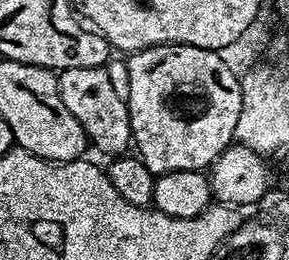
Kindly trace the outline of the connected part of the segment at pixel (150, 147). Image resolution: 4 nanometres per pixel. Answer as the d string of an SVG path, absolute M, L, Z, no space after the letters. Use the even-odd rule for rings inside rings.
M161 43L135 51L126 59L130 86L130 134L142 163L153 175L177 171L205 172L234 141L242 110L242 79L226 64L225 54L187 43Z

